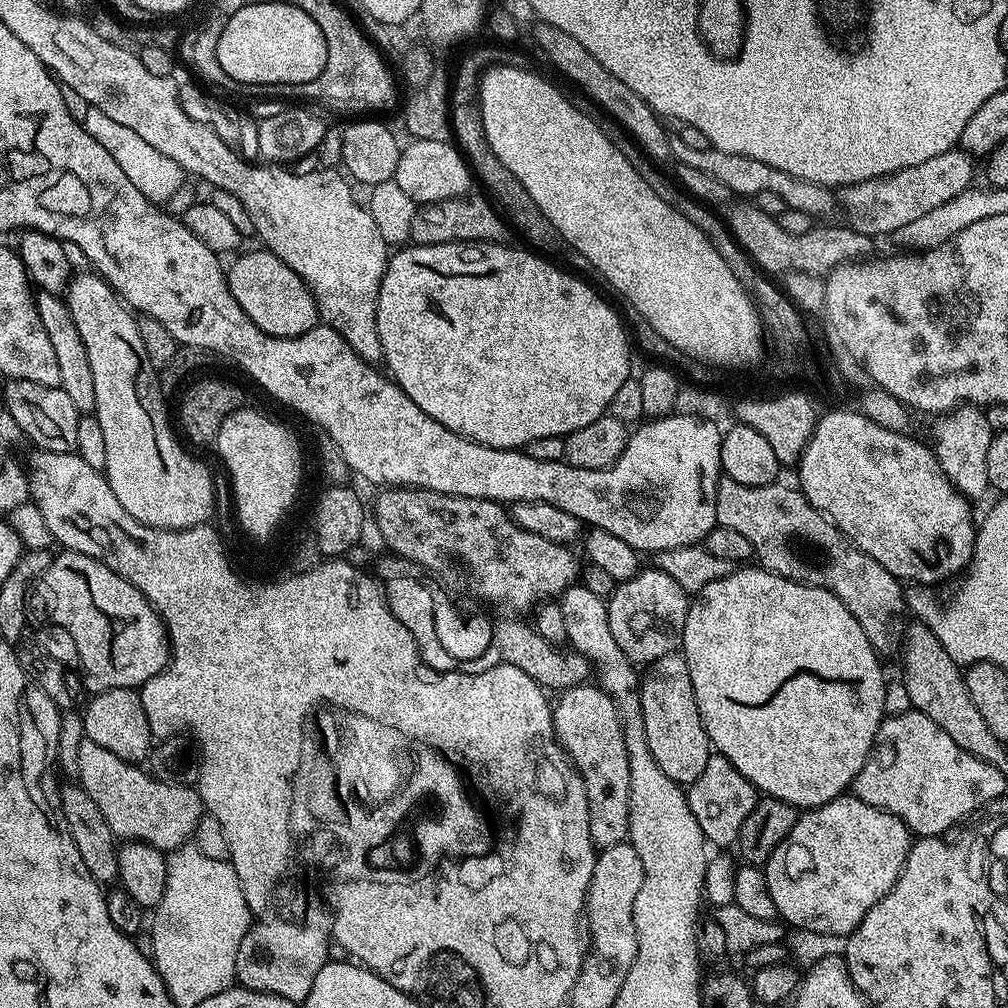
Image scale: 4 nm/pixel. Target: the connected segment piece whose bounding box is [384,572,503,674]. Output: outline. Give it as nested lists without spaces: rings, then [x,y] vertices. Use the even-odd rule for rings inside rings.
[[[400,572],[388,584],[385,583],[385,596],[391,612],[408,630],[415,639],[415,644],[419,647],[420,657],[431,669],[439,672],[464,672],[466,674],[488,673],[496,665],[503,663],[501,654],[497,646],[492,645],[484,652],[480,658],[475,660],[460,661],[452,657],[446,649],[440,645],[436,630],[434,630],[434,614],[438,603],[438,598],[434,596],[430,587],[422,584],[412,576],[404,575]]]

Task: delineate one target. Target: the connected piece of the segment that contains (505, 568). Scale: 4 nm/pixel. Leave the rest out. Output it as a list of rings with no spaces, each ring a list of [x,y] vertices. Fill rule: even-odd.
[[[392,486],[381,492],[384,493],[376,500],[376,528],[381,538],[393,548],[389,549],[405,561],[421,564],[442,583],[476,600],[532,610],[541,602],[559,597],[560,593],[577,583],[581,575],[582,564],[576,561],[571,547],[538,538],[538,534],[530,534],[530,530],[522,530],[522,526],[513,522],[505,505],[495,500],[447,496],[425,488],[403,486]]]

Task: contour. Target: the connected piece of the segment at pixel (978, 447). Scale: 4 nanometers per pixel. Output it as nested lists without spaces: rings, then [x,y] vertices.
[[[961,406],[952,409],[951,412],[943,413],[936,424],[936,444],[934,451],[946,478],[950,478],[952,483],[968,497],[969,501],[976,502],[979,496],[984,496],[990,492],[988,475],[986,474],[986,454],[990,454],[990,442],[994,435],[994,427],[988,421],[988,416],[983,407],[980,406]]]

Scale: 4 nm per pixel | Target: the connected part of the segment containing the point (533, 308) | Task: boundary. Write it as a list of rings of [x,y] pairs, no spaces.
[[[461,242],[461,243],[459,243],[459,244],[417,244],[417,245],[415,245],[415,246],[404,246],[404,247],[401,247],[401,248],[400,248],[400,249],[399,249],[399,250],[396,250],[396,251],[393,251],[393,252],[392,252],[392,253],[391,253],[391,255],[389,255],[389,258],[388,258],[388,265],[387,265],[387,266],[386,266],[386,270],[385,270],[385,271],[384,271],[384,277],[383,277],[383,278],[382,278],[382,286],[381,286],[381,287],[380,287],[380,293],[379,293],[379,294],[378,294],[378,314],[377,314],[377,315],[376,315],[376,317],[377,317],[377,318],[378,318],[378,338],[382,338],[382,350],[383,350],[383,351],[384,351],[384,359],[383,359],[383,363],[384,363],[384,364],[385,364],[385,365],[387,365],[387,364],[388,364],[388,368],[389,368],[389,369],[388,369],[388,368],[387,368],[387,371],[388,371],[388,372],[389,372],[389,373],[390,373],[390,376],[391,376],[391,379],[393,379],[393,380],[395,380],[395,382],[396,382],[396,384],[397,384],[397,386],[398,386],[398,387],[400,387],[400,388],[401,388],[401,390],[402,390],[402,391],[404,391],[404,392],[405,392],[405,394],[406,394],[406,395],[407,395],[407,396],[409,396],[409,397],[410,397],[410,398],[411,398],[411,399],[412,399],[412,400],[413,400],[413,402],[415,402],[415,404],[416,404],[416,405],[417,405],[417,406],[419,406],[419,408],[420,408],[420,409],[422,409],[422,410],[423,410],[423,411],[424,411],[424,412],[425,412],[425,413],[426,413],[426,415],[427,415],[427,416],[429,416],[429,417],[430,417],[430,418],[434,418],[434,422],[442,422],[442,426],[446,426],[446,427],[447,427],[447,428],[449,428],[449,429],[450,429],[450,430],[454,430],[454,434],[458,434],[458,435],[459,435],[459,436],[464,436],[464,437],[466,437],[466,438],[467,438],[467,439],[468,439],[468,440],[473,440],[473,441],[474,441],[474,442],[478,442],[478,443],[479,443],[479,444],[485,444],[485,445],[486,445],[486,446],[490,446],[490,447],[491,447],[491,448],[514,448],[514,449],[517,449],[517,450],[520,450],[520,449],[523,449],[523,447],[524,447],[524,445],[526,445],[526,444],[529,444],[529,443],[530,443],[530,442],[534,442],[534,438],[550,438],[550,437],[551,437],[551,436],[562,436],[562,437],[566,437],[566,436],[569,436],[569,435],[570,435],[570,433],[572,433],[572,432],[573,432],[573,431],[574,431],[574,430],[578,430],[578,429],[579,429],[579,428],[581,428],[581,427],[582,427],[582,426],[590,426],[590,422],[594,422],[594,421],[595,421],[595,420],[596,420],[596,419],[597,419],[597,418],[598,418],[598,417],[600,417],[600,416],[603,416],[603,415],[605,415],[605,413],[607,413],[607,412],[608,412],[608,407],[609,407],[609,406],[610,406],[610,402],[611,402],[611,401],[612,401],[612,399],[613,399],[613,398],[614,398],[614,394],[615,394],[615,393],[616,393],[616,391],[618,391],[618,389],[619,389],[619,388],[620,388],[620,387],[622,387],[622,382],[626,382],[626,381],[627,381],[627,380],[629,380],[629,379],[630,379],[630,373],[631,373],[631,372],[628,372],[628,371],[630,371],[630,370],[631,370],[631,368],[632,368],[632,360],[631,360],[631,358],[630,358],[630,357],[628,357],[628,338],[629,338],[629,342],[630,342],[630,336],[629,336],[629,334],[628,334],[628,336],[627,336],[627,334],[626,334],[626,333],[624,333],[624,324],[623,324],[623,322],[622,322],[622,321],[620,321],[620,316],[619,316],[619,314],[618,314],[618,313],[616,313],[616,312],[615,312],[615,310],[614,310],[614,309],[612,309],[612,308],[611,308],[611,306],[610,306],[610,305],[608,305],[608,304],[607,304],[607,302],[606,302],[606,301],[604,301],[604,300],[603,300],[603,298],[602,298],[602,297],[600,297],[600,296],[599,296],[599,294],[598,294],[598,293],[596,293],[596,292],[595,292],[595,290],[594,290],[594,289],[592,289],[592,288],[591,288],[591,286],[590,286],[590,285],[588,285],[588,284],[587,284],[587,282],[586,282],[586,281],[584,281],[584,280],[579,280],[579,278],[578,278],[578,277],[580,277],[580,276],[579,276],[579,275],[576,275],[576,274],[573,274],[573,273],[572,273],[572,272],[571,272],[571,271],[568,271],[568,270],[565,270],[565,271],[566,271],[566,272],[563,272],[563,270],[562,270],[562,269],[560,269],[560,268],[555,268],[555,266],[554,266],[554,265],[552,265],[552,264],[551,264],[551,262],[552,262],[552,263],[553,263],[553,261],[552,261],[552,260],[551,260],[551,259],[548,259],[548,258],[545,258],[545,257],[544,257],[544,256],[543,256],[543,255],[540,255],[540,254],[537,254],[537,253],[536,253],[536,252],[535,252],[535,251],[532,251],[532,250],[529,250],[529,249],[528,249],[528,248],[527,248],[527,247],[524,247],[524,248],[525,248],[525,249],[524,249],[524,248],[508,248],[508,247],[509,247],[509,245],[508,245],[508,244],[507,244],[507,243],[503,243],[503,244],[486,244],[486,243],[483,243],[483,242]]]

